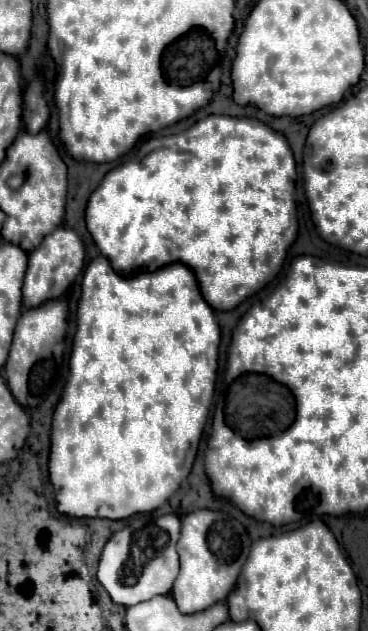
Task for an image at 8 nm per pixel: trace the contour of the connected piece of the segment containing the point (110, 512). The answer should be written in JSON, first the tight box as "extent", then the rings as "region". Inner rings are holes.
{"extent":[49,256,221,520],"region":[[[97,256],[91,260],[83,274],[83,294],[77,308],[77,332],[73,338],[73,352],[69,360],[69,380],[63,390],[63,398],[55,408],[53,414],[53,430],[51,430],[51,460],[49,460],[49,476],[51,484],[55,488],[57,498],[57,510],[69,516],[99,516],[99,518],[111,518],[121,520],[129,518],[137,512],[151,512],[159,504],[167,502],[169,496],[179,488],[179,482],[187,478],[187,474],[193,468],[199,440],[203,434],[203,426],[209,416],[209,406],[215,392],[215,380],[217,380],[217,354],[219,354],[219,340],[221,340],[221,328],[215,320],[213,308],[203,300],[203,294],[199,292],[199,282],[195,280],[195,274],[185,264],[167,264],[155,272],[139,272],[135,276],[123,276],[117,274],[109,260],[105,256]]]}

